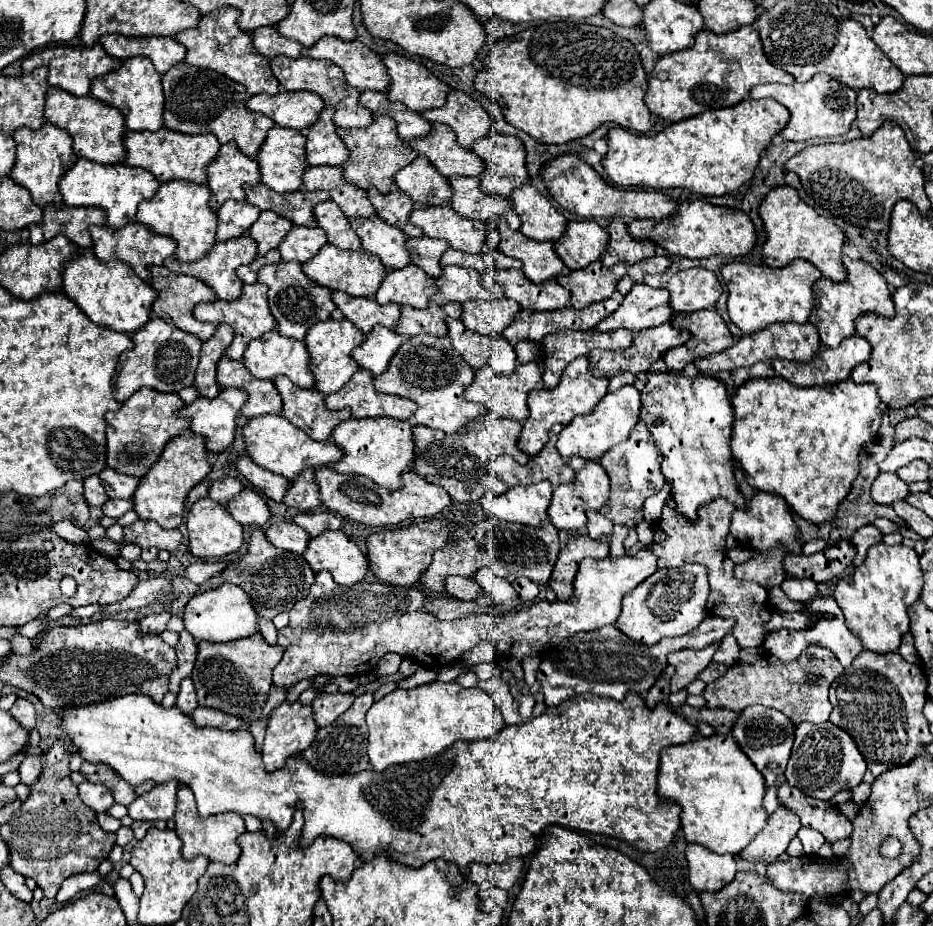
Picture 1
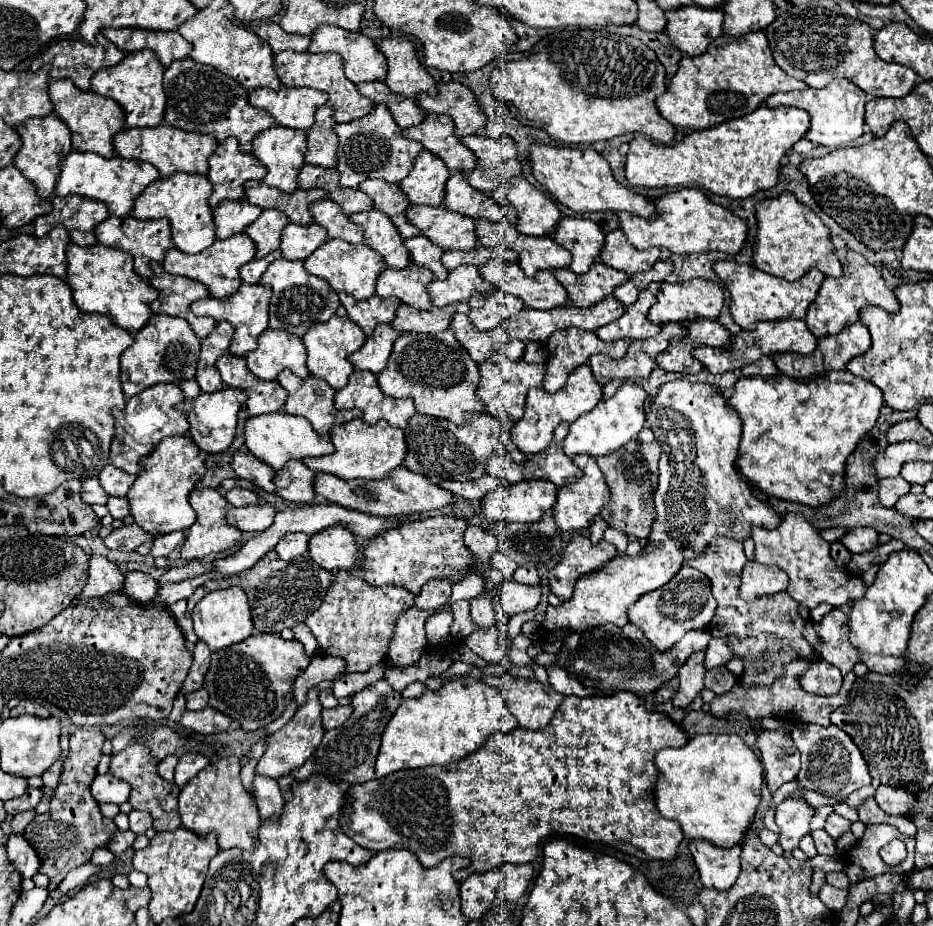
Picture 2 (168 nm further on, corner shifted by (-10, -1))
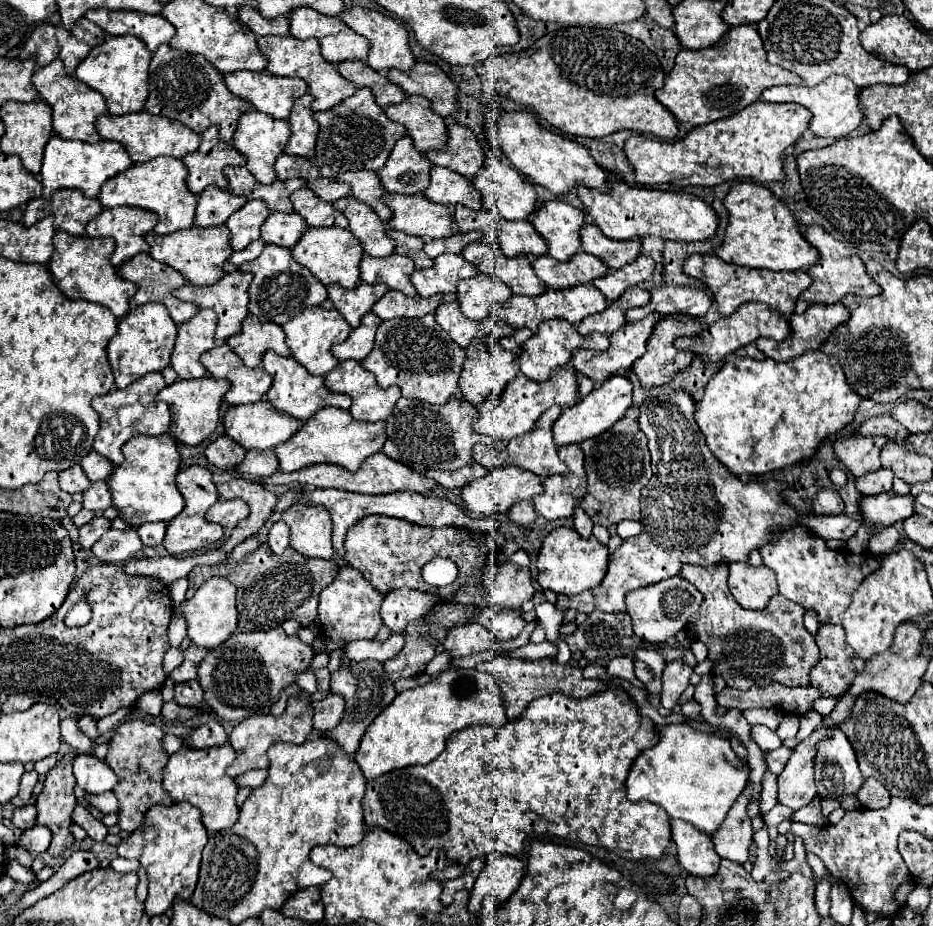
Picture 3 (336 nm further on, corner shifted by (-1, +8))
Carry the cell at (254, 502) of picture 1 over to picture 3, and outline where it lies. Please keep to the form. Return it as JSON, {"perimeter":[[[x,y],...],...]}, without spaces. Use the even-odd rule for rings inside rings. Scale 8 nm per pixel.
{"perimeter":[[[218,499],[212,505],[212,509],[208,509],[206,519],[212,521],[212,523],[222,525],[224,529],[234,529],[248,515],[250,515],[250,509],[248,509],[248,505],[244,501],[240,501],[240,499],[232,499],[232,501]]]}

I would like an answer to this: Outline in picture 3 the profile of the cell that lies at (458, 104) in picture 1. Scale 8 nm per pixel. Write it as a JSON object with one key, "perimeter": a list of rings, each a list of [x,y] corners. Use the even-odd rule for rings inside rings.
{"perimeter":[[[416,61],[410,71],[388,69],[386,77],[392,83],[400,85],[406,93],[430,99],[434,113],[438,113],[440,117],[450,117],[458,109],[456,83],[434,63]]]}

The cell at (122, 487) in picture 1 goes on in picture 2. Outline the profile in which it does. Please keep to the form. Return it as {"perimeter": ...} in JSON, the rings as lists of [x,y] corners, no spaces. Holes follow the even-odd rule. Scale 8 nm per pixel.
{"perimeter":[[[107,464],[107,466],[101,470],[101,474],[99,474],[101,486],[105,488],[105,492],[107,492],[109,496],[127,496],[127,492],[131,490],[135,478],[137,478],[137,476],[125,474],[125,470],[115,468],[113,464]]]}

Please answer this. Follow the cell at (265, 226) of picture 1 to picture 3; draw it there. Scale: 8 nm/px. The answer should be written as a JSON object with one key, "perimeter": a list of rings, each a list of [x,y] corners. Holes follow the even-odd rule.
{"perimeter":[[[246,201],[240,211],[232,213],[226,221],[226,227],[230,229],[230,247],[232,251],[244,249],[248,243],[260,237],[260,225],[270,215],[270,209],[264,205],[264,201]]]}

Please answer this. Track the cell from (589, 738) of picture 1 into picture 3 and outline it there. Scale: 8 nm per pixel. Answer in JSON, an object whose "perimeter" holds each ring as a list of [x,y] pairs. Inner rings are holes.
{"perimeter":[[[608,689],[608,691],[602,691],[602,693],[594,693],[586,699],[572,699],[572,697],[564,697],[562,693],[544,695],[536,701],[532,701],[528,705],[528,709],[522,713],[520,719],[508,721],[504,727],[474,725],[474,727],[452,733],[448,737],[446,749],[428,765],[414,765],[414,767],[398,769],[398,771],[392,771],[392,773],[386,773],[386,775],[378,777],[376,781],[370,781],[366,785],[366,795],[362,799],[364,821],[366,821],[366,827],[376,827],[378,825],[378,827],[406,839],[418,855],[428,855],[432,849],[440,847],[448,855],[448,861],[454,861],[454,863],[464,865],[464,867],[468,865],[470,859],[484,857],[484,855],[494,853],[494,851],[504,853],[504,855],[518,855],[528,837],[560,837],[560,839],[568,839],[568,841],[580,841],[584,845],[600,845],[600,847],[610,849],[616,855],[620,855],[624,859],[630,859],[630,861],[658,859],[670,843],[670,817],[664,813],[664,809],[660,809],[654,803],[648,803],[648,801],[632,803],[632,801],[628,801],[626,791],[624,791],[624,779],[628,777],[628,771],[630,771],[634,759],[638,757],[638,753],[642,749],[652,747],[656,743],[658,743],[658,735],[654,731],[652,721],[638,715],[636,703],[622,689]]]}

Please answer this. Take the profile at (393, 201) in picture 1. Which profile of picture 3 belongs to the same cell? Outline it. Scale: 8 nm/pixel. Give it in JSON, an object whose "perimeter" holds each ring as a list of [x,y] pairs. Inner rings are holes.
{"perimeter":[[[350,171],[350,173],[338,173],[336,181],[348,183],[352,187],[352,195],[358,197],[362,203],[366,203],[384,223],[388,217],[392,217],[388,205],[382,203],[384,187],[376,175],[376,171]]]}

